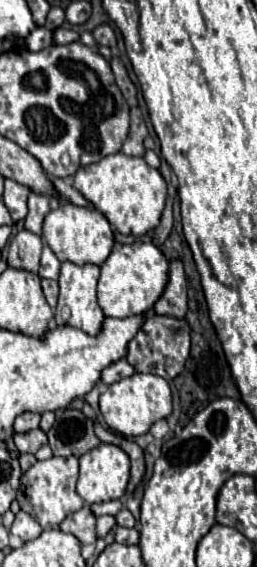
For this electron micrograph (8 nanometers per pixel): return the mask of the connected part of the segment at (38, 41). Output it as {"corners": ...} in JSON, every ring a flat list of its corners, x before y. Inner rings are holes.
{"corners":[[36,28,34,32,30,32,30,36,26,38,26,46,32,50,32,52,38,52,46,46,50,46,54,42,54,32,48,30,48,28]]}

